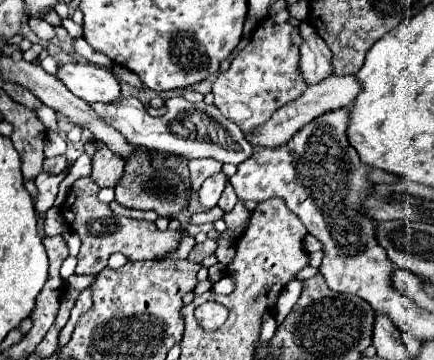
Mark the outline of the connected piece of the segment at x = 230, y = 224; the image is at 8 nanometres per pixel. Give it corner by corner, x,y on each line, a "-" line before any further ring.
239,200
239,202
235,204
235,208
225,214
223,220
227,222
227,232
223,232
221,236
227,238
227,240
235,240
235,232
239,232
239,230
249,222
249,218
251,218
249,210
247,210
247,208
243,206
243,202

